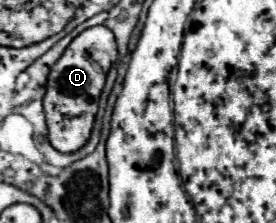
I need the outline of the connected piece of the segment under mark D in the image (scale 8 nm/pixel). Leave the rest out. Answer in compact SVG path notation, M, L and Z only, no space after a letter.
M92 26L82 30L64 50L60 60L52 66L46 84L44 112L48 122L48 140L60 152L76 152L82 148L92 132L92 124L98 112L98 98L106 82L106 74L112 60L118 58L116 40L104 26Z

